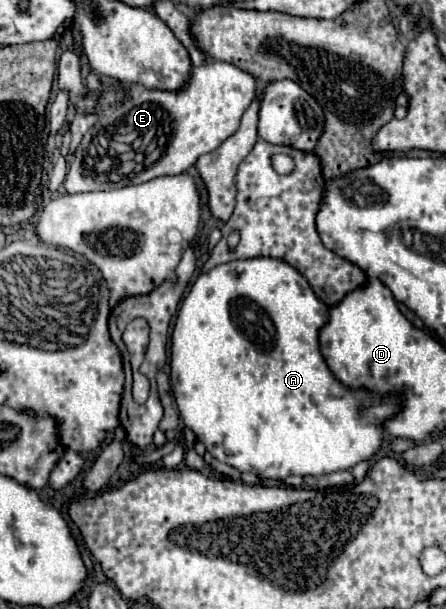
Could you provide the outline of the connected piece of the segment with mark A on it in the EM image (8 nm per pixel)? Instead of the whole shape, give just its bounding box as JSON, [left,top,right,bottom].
[170,258,402,480]

